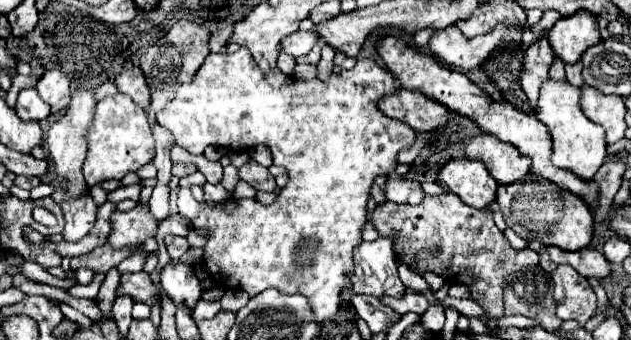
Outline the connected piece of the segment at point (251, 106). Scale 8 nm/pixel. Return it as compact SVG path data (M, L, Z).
M241 47L231 55L211 53L207 57L193 81L183 83L175 101L157 113L159 125L167 127L175 141L193 155L201 155L209 145L225 147L229 151L265 145L273 153L273 163L283 167L289 175L289 183L269 207L263 207L253 199L231 199L209 207L205 201L195 201L189 187L179 189L179 213L191 219L193 227L209 231L209 241L203 247L203 263L207 265L215 283L221 279L221 275L225 275L227 281L241 287L249 295L257 295L269 287L275 287L283 293L307 295L319 323L337 313L341 291L351 287L351 251L361 243L361 229L367 223L367 201L371 197L371 187L379 175L389 177L395 173L395 167L399 165L397 153L409 149L417 137L413 129L407 129L407 125L385 117L377 109L379 97L395 91L395 75L371 59L357 59L351 71L331 75L327 83L321 83L319 79L301 81L291 77L289 85L273 89L265 81L265 75L251 57L249 49Z

